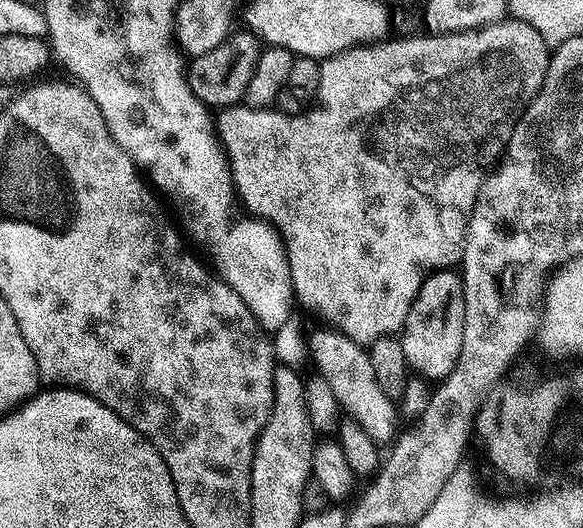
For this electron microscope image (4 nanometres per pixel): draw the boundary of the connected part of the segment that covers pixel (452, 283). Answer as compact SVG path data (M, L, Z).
M457 270L436 271L424 281L424 285L420 285L420 293L416 293L408 309L408 317L402 326L400 338L406 364L410 366L411 372L427 381L441 381L448 377L448 373L452 373L460 357L460 344L464 341L464 293L462 276Z

